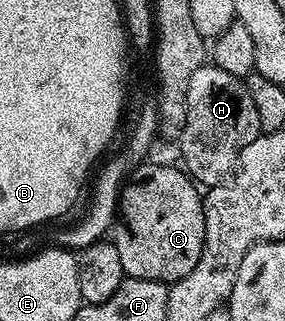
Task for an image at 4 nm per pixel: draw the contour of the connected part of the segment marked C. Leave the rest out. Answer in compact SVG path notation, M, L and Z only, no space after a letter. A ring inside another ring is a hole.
M142 163L128 174L121 188L119 216L111 240L119 251L126 277L172 283L191 275L205 242L205 203L203 193L184 168Z

